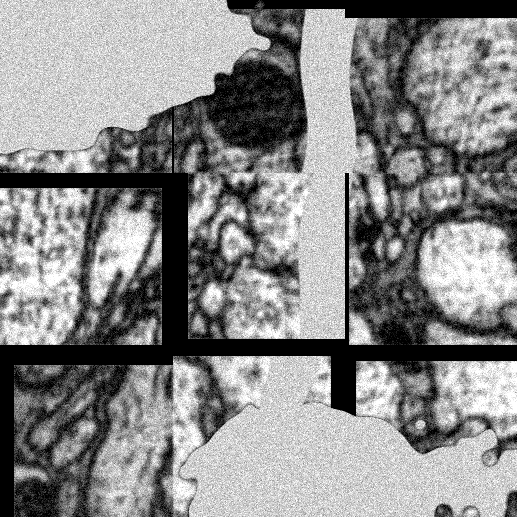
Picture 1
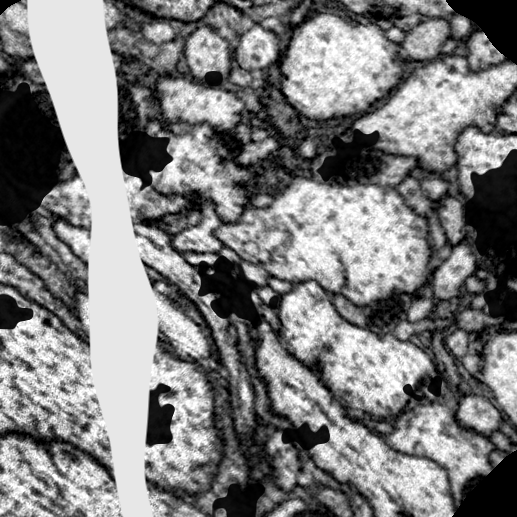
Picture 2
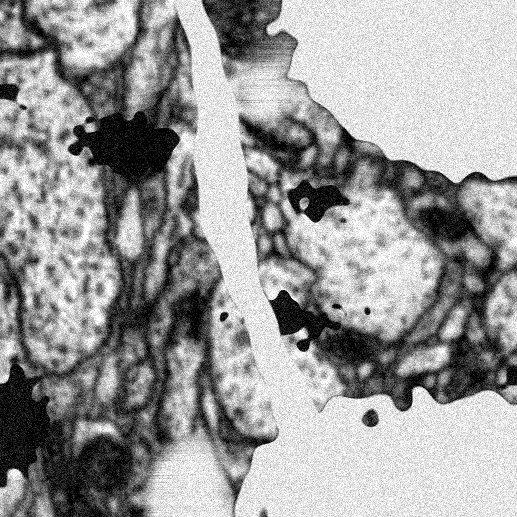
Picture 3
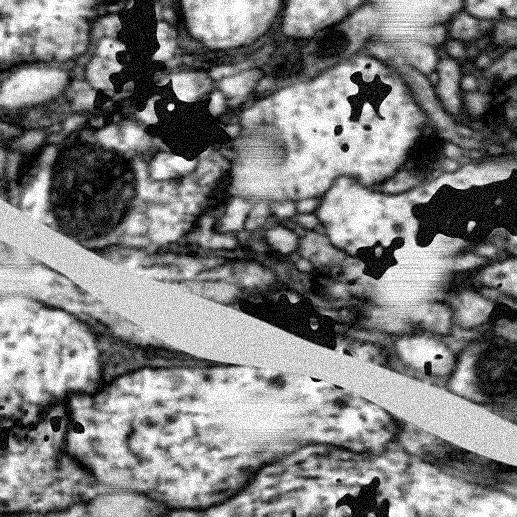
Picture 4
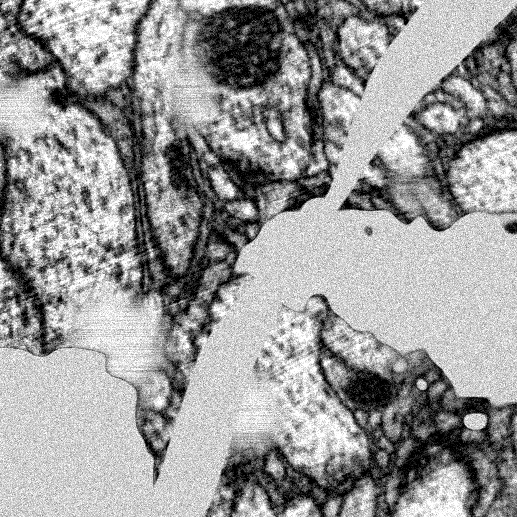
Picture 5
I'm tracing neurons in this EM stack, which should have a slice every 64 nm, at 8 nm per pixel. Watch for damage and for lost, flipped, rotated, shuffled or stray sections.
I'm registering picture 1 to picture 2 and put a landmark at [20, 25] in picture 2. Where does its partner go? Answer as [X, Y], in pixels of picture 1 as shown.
[388, 47]

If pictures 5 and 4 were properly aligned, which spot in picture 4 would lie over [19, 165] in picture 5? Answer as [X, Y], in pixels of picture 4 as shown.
[149, 479]

